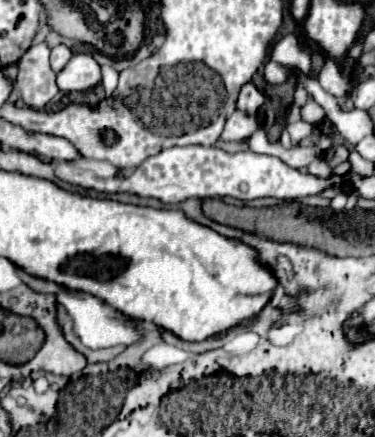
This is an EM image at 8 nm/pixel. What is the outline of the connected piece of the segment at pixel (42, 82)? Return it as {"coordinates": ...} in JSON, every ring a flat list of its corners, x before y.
{"coordinates":[[46,42,34,44,18,64,18,76,16,76,16,88,22,94,22,100,32,106,40,108,48,104,56,94,58,86,54,82,54,70,48,62,50,48]]}

